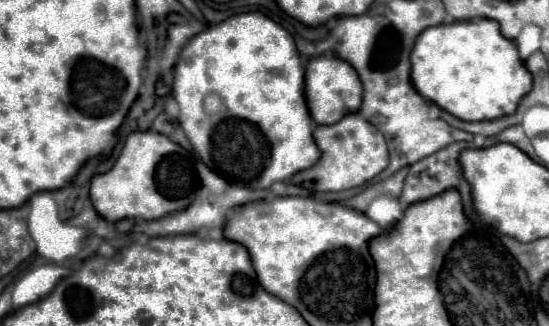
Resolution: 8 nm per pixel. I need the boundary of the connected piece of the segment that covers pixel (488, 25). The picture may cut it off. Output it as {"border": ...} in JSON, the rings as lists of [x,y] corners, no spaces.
{"border":[[[494,19],[456,21],[422,31],[412,49],[412,81],[420,95],[464,121],[510,115],[532,89],[532,73],[520,59],[516,43],[502,35]]]}

